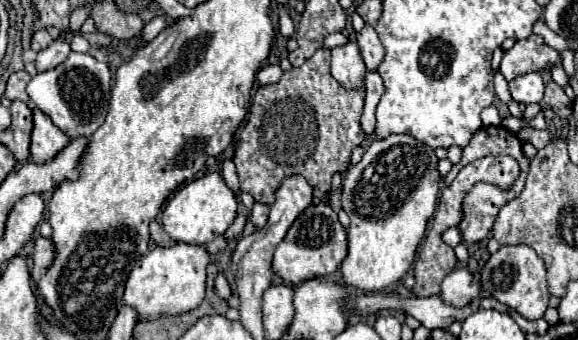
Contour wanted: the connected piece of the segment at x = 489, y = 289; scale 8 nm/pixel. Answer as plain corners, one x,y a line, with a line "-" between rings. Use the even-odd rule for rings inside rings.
502,245
484,265
480,283
486,293
518,311
524,319
540,319
548,309
550,293
546,285
546,269
534,249
528,249
528,245

